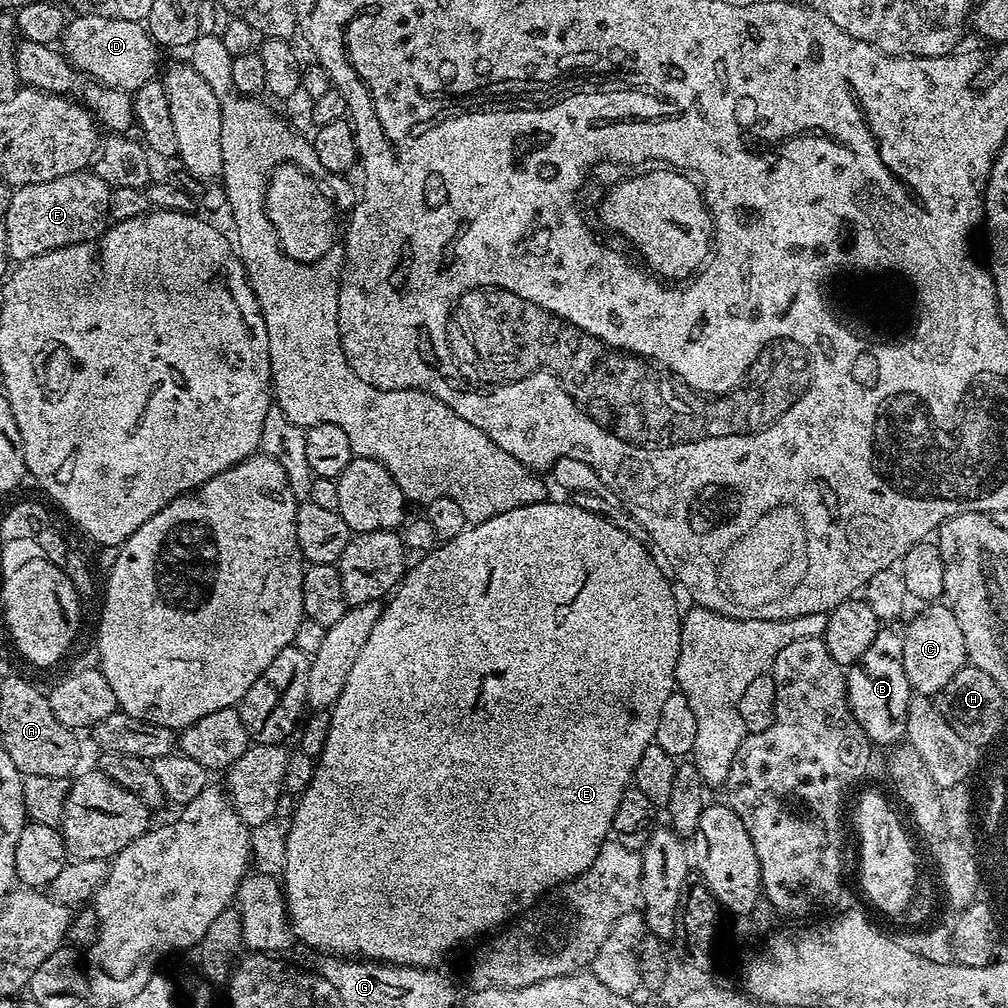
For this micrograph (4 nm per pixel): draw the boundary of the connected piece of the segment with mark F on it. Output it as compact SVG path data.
M92 170L66 174L62 178L50 178L50 182L34 182L15 189L10 198L10 210L6 210L2 218L12 260L29 260L55 248L96 239L109 227L112 194L113 189Z

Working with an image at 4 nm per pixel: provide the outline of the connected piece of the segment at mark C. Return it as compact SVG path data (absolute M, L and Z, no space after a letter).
M932 602L924 608L908 624L908 629L903 629L904 645L902 646L902 662L906 666L906 678L909 689L913 693L929 698L935 697L937 692L958 674L958 670L965 667L968 659L966 650L966 638L962 638L962 626L958 626L958 618L954 618L952 609L944 602Z

